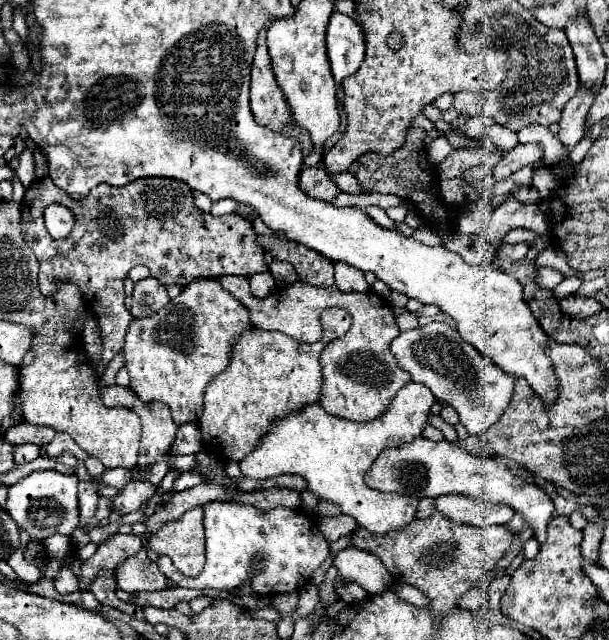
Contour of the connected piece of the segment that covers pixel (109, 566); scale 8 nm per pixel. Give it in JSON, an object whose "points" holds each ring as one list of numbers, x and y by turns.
{"points":[[116,533,112,537,108,537,106,543,98,545,96,555,92,555,90,559,86,559,80,567,80,575,78,575,78,589,80,591,90,591,90,585,94,583,94,579,98,577,100,571,114,571,120,563,124,563,126,559,130,559,132,555,138,555,138,551,144,547,144,539,146,535,122,535]]}

